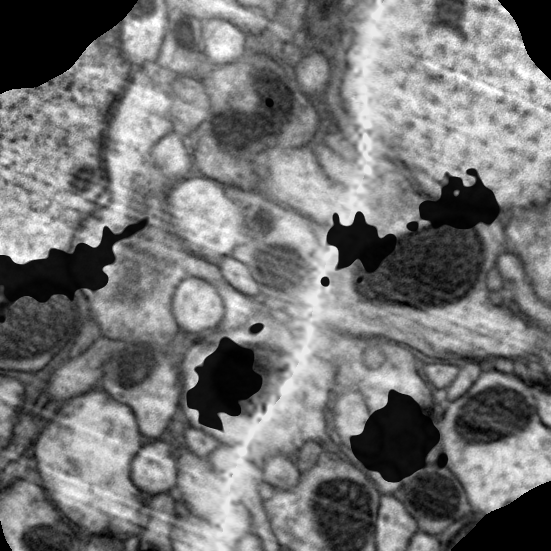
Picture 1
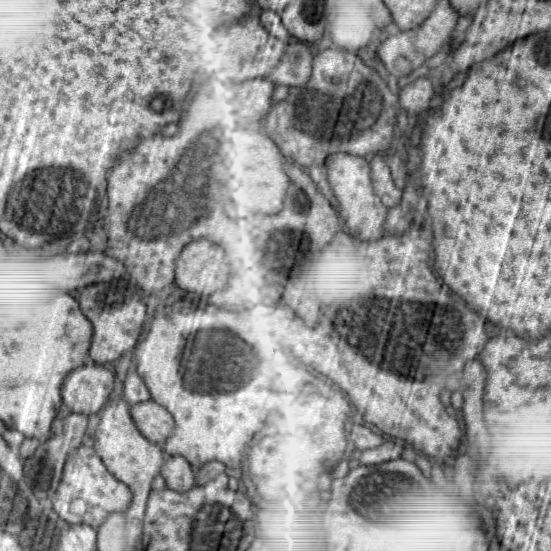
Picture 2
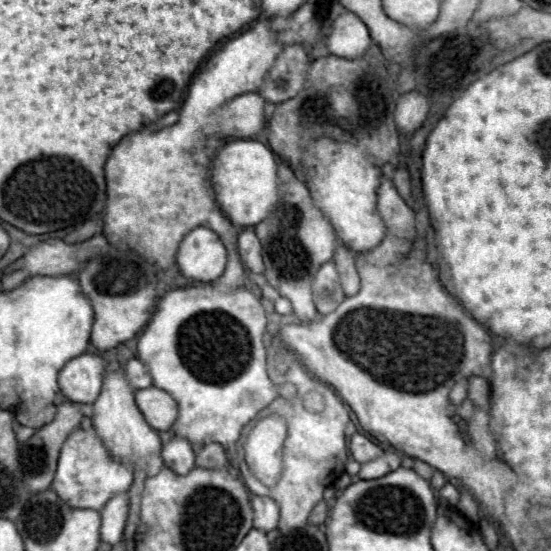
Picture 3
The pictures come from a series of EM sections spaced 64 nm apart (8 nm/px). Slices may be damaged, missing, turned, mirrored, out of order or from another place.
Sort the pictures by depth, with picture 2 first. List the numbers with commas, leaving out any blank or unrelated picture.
2, 1, 3

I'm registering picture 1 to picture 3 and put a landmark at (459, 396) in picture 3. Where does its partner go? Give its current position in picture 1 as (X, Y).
(498, 281)

